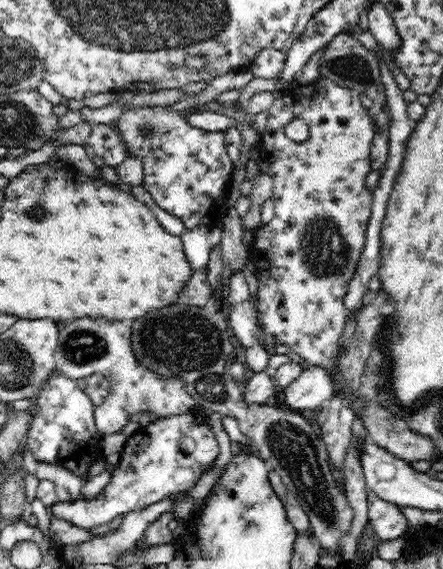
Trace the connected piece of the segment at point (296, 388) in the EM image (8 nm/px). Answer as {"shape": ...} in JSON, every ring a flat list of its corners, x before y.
{"shape":[[311,365,301,375,285,386,285,408,289,411,318,410,333,399,332,379,335,368]]}

